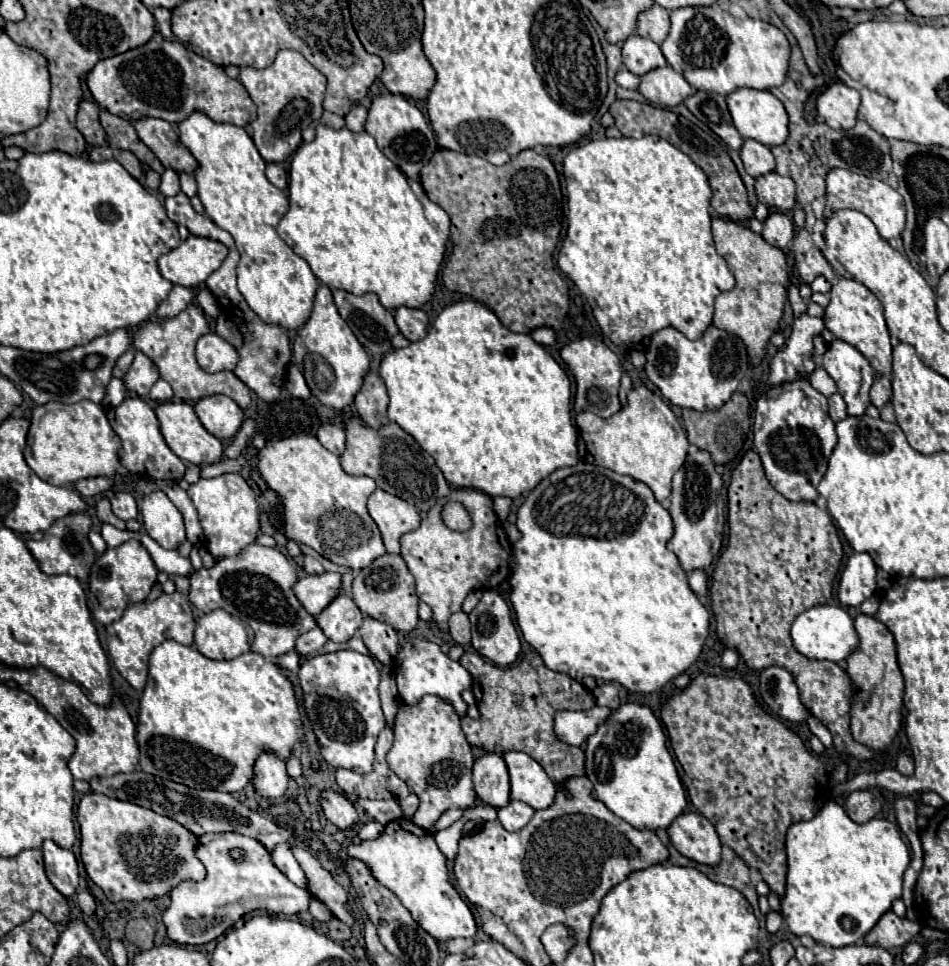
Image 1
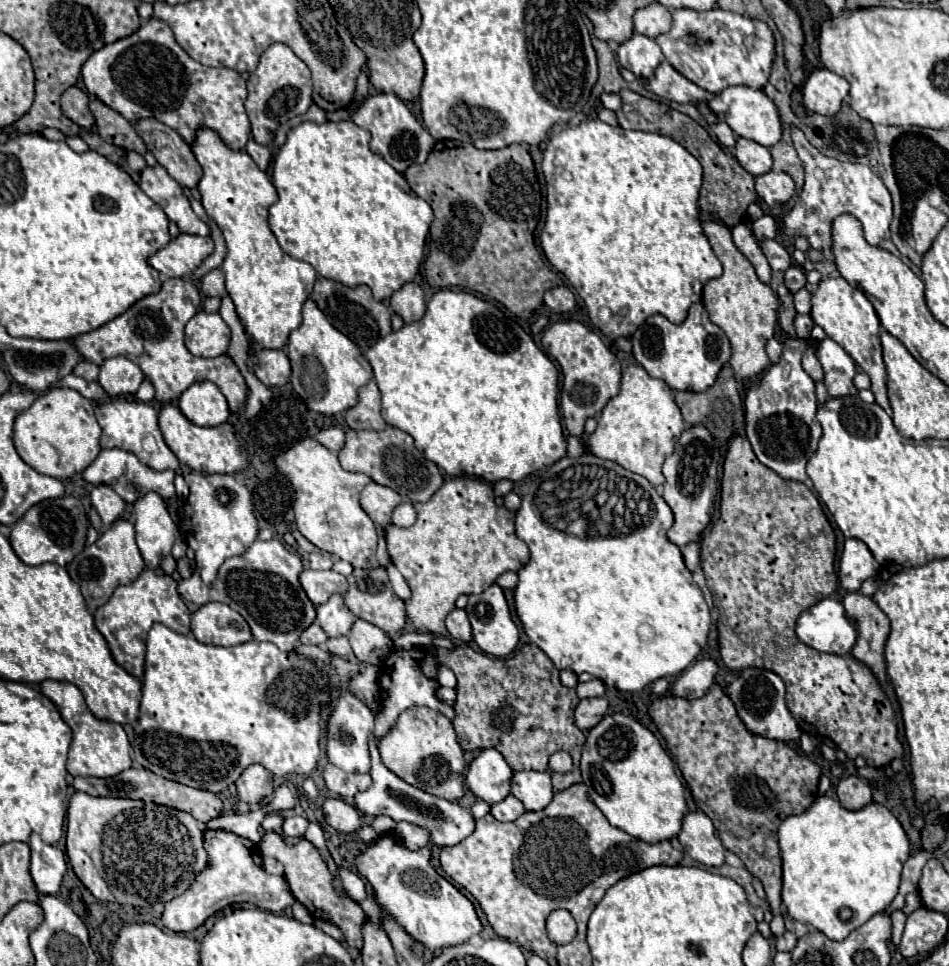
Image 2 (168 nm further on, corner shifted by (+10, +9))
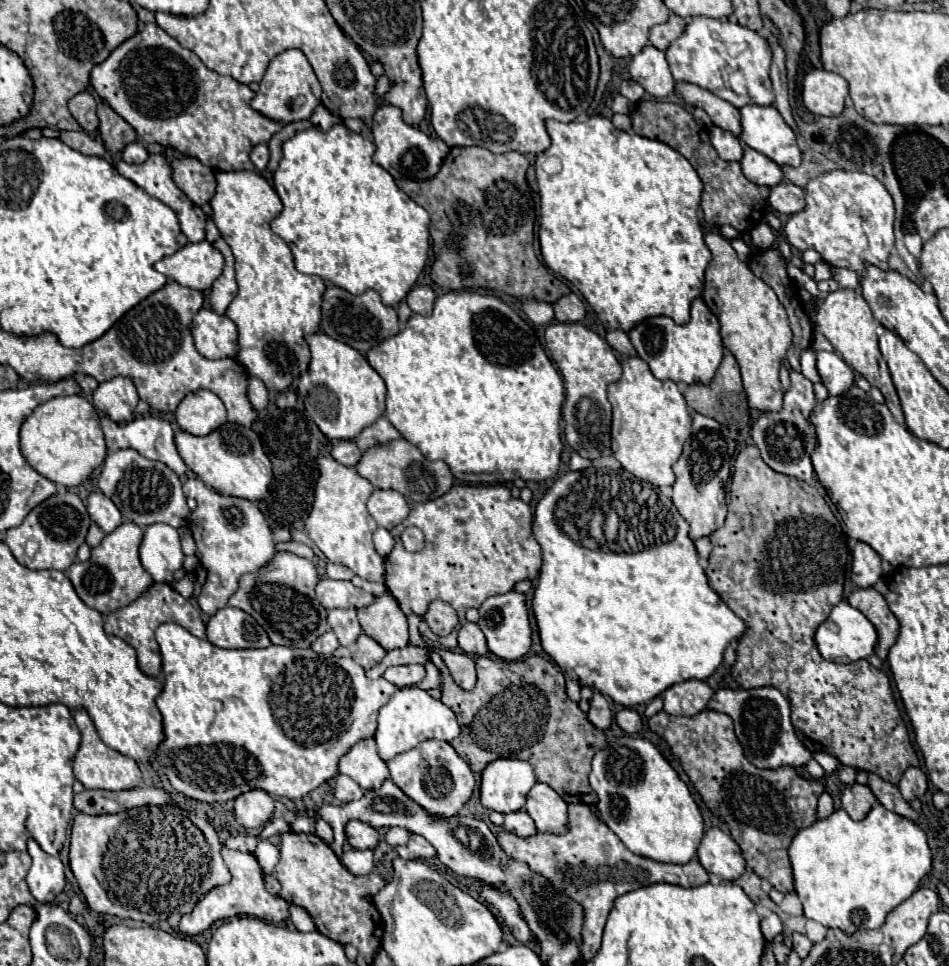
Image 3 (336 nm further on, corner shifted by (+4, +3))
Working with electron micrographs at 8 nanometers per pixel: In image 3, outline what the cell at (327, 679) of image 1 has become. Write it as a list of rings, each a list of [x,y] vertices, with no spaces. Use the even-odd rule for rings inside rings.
[[[358,740],[338,762],[340,774],[350,776],[364,790],[380,788],[380,784],[390,778],[386,762],[376,752],[376,740]]]

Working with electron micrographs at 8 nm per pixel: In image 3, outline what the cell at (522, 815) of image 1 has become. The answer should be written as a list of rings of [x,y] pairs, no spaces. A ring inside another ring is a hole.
[[[518,810],[518,812],[510,812],[504,816],[504,830],[518,834],[518,836],[532,836],[536,834],[536,826],[532,822],[532,818],[528,816],[526,810]]]

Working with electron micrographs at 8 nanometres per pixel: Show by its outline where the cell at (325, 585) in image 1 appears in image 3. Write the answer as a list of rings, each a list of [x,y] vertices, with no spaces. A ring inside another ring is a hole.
[[[322,578],[316,584],[316,598],[324,608],[362,608],[372,604],[372,594],[354,586],[348,580]]]

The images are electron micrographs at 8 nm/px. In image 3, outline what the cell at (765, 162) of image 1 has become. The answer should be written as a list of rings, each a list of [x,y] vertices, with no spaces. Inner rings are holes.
[[[748,146],[744,148],[744,158],[740,164],[742,164],[744,176],[758,186],[776,186],[782,182],[780,166],[774,160],[766,158],[764,154],[760,154]]]

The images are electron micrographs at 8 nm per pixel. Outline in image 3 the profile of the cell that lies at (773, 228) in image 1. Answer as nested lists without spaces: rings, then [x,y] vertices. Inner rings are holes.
[[[760,222],[754,230],[752,230],[752,244],[758,246],[758,248],[770,248],[774,246],[776,242],[776,236],[774,236],[774,230],[766,224],[766,222]]]

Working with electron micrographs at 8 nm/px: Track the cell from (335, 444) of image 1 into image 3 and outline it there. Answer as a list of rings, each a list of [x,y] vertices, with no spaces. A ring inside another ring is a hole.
[[[338,440],[332,446],[332,458],[344,466],[354,466],[360,460],[362,452],[354,440]]]

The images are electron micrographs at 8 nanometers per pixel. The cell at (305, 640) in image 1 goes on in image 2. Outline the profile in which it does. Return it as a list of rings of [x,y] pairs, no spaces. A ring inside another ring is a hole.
[[[312,624],[310,628],[306,628],[300,636],[300,642],[302,644],[324,644],[328,640],[326,632],[318,626],[318,624]]]

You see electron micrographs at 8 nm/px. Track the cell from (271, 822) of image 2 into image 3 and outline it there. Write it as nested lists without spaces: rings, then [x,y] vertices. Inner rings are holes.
[[[262,840],[262,842],[258,842],[254,856],[258,858],[264,874],[270,874],[274,870],[274,866],[276,866],[278,858],[280,858],[280,850],[270,840]]]

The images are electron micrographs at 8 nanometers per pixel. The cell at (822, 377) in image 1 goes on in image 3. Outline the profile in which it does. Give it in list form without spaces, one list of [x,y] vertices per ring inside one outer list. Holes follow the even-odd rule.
[[[806,348],[802,352],[802,374],[814,384],[820,382],[820,374],[816,370],[816,352],[812,348]]]

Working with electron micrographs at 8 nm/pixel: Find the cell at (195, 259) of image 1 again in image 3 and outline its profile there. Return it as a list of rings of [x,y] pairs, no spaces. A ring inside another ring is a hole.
[[[202,240],[178,248],[172,256],[158,260],[154,268],[176,280],[180,286],[208,290],[212,282],[222,274],[224,256],[208,240]]]

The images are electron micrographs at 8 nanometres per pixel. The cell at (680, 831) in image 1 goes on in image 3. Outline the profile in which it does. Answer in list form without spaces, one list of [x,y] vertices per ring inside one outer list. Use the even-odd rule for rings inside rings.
[[[720,828],[706,830],[696,856],[706,872],[716,874],[722,880],[736,880],[746,868],[738,844]]]

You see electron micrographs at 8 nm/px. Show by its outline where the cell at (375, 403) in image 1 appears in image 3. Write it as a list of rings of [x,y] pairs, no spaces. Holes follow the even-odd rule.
[[[380,416],[374,424],[366,426],[366,428],[358,434],[358,438],[356,438],[354,442],[360,446],[360,450],[368,450],[368,448],[372,448],[372,446],[376,446],[376,444],[396,440],[398,436],[400,436],[400,432],[398,432],[384,416]]]

